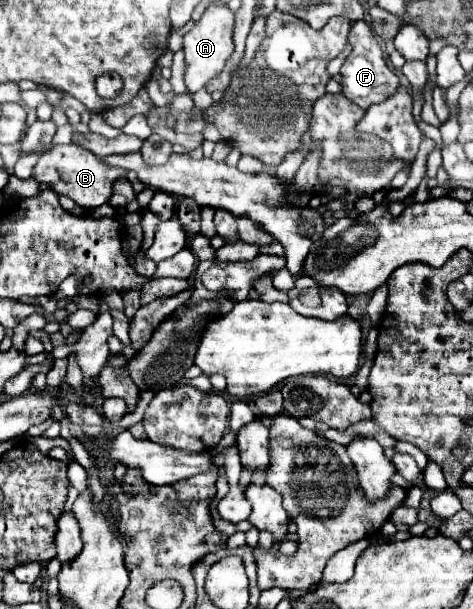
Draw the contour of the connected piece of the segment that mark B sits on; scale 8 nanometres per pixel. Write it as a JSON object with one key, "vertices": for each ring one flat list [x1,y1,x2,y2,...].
{"vertices":[[57,144,57,146,53,146,49,152,45,152,39,158,39,162,33,168,33,178,39,184,45,184,47,188,55,190,57,194,69,196,81,208,97,208,97,206,105,204,111,198,111,192,113,192,111,186,121,176,125,176,125,170,109,168,105,162,101,162,101,158,83,150,77,144]]}

